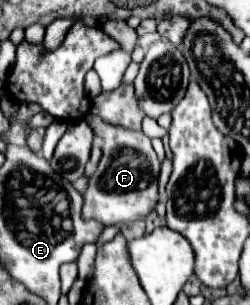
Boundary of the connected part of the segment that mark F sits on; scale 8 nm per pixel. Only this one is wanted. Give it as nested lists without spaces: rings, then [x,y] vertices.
[[[88,113],[86,121],[92,127],[94,135],[102,139],[102,159],[88,179],[82,219],[94,219],[102,225],[122,225],[138,217],[146,217],[158,203],[156,181],[160,173],[160,163],[150,145],[150,139],[142,131],[130,131],[104,123],[104,119],[94,113]]]

